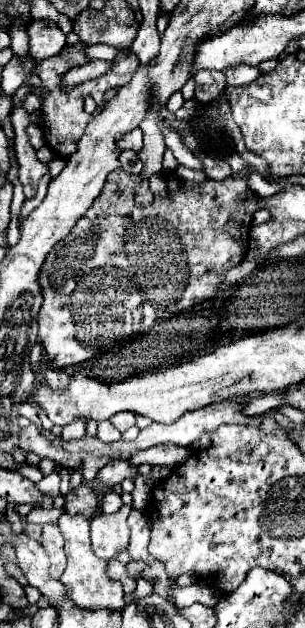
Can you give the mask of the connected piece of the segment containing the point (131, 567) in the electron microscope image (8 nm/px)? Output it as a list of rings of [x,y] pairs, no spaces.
[[[130,561],[130,563],[126,563],[126,573],[128,573],[130,577],[134,577],[134,579],[140,579],[142,573],[144,573],[148,567],[150,567],[150,565],[144,563],[144,561]]]

